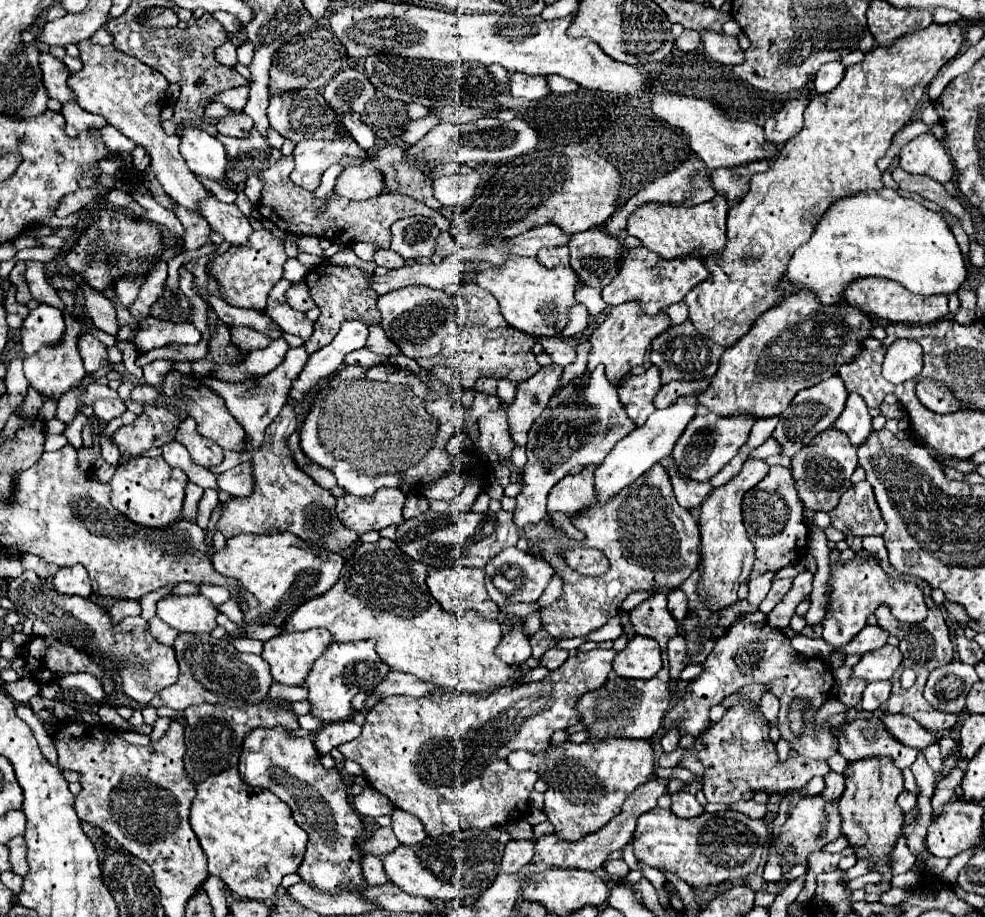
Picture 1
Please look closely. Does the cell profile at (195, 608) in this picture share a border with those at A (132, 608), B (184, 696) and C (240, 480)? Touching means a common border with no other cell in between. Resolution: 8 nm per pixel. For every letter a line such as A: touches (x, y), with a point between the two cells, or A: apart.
A: apart
B: touches (194, 632)
C: apart

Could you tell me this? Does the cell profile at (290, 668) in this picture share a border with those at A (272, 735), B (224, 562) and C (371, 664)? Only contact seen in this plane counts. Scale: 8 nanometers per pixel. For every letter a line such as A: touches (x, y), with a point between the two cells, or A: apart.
A: apart
B: touches (273, 636)
C: touches (314, 661)

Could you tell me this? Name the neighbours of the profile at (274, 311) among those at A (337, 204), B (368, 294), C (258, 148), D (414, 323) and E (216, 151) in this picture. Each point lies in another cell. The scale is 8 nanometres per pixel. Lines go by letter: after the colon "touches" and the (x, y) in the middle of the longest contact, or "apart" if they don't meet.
A: apart
B: touches (312, 332)
C: apart
D: apart
E: apart

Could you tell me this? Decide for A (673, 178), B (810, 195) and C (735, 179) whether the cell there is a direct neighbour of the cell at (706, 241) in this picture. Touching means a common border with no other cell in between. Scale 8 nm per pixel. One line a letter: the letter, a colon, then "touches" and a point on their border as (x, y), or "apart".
A: touches (666, 203)
B: touches (725, 237)
C: touches (725, 199)

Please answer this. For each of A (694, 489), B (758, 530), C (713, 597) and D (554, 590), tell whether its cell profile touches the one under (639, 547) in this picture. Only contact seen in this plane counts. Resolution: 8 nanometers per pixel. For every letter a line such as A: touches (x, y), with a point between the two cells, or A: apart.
A: touches (672, 489)
B: apart
C: touches (699, 544)
D: touches (561, 587)

